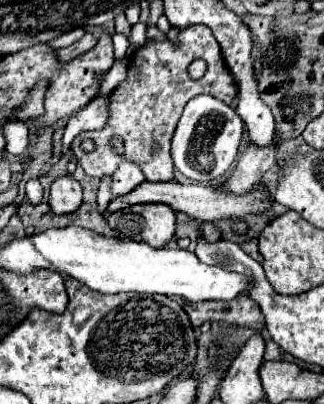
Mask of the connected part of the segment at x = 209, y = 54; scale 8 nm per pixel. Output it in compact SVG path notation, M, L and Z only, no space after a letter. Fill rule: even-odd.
M192 26L180 30L176 40L160 40L160 42L146 42L136 50L128 66L128 78L116 86L116 90L108 96L108 122L102 130L82 132L72 140L72 152L78 164L84 168L88 176L104 178L112 176L114 168L122 164L122 160L130 160L142 168L146 180L150 182L166 182L174 180L174 164L170 156L170 144L174 136L174 128L184 112L184 106L200 94L210 94L226 104L236 102L238 88L236 82L222 60L222 52L218 42L214 40L210 28L206 26ZM202 58L208 64L206 74L200 80L188 78L188 66L192 60ZM118 134L124 138L126 154L118 156L110 150L110 138ZM90 138L96 142L96 150L86 154L80 150L80 142Z

